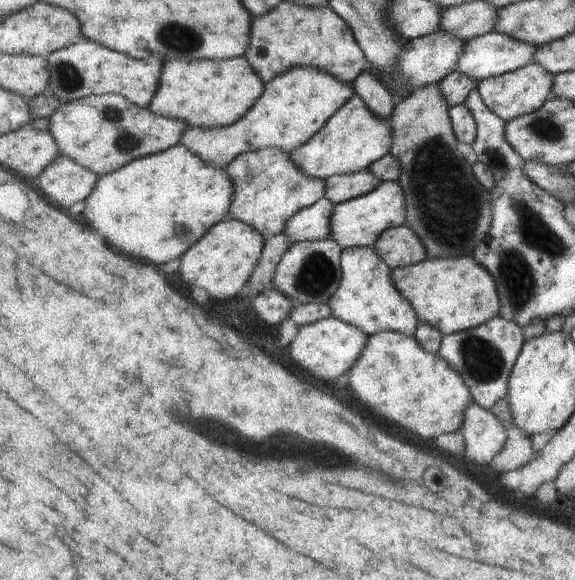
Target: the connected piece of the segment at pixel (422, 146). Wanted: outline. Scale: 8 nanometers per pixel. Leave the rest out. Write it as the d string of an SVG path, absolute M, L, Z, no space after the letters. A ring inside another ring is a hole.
M437 84L423 85L423 89L398 100L389 122L393 131L390 154L400 159L404 169L398 182L405 191L405 226L419 235L427 258L471 256L473 248L483 241L491 225L491 195L475 181L470 165L455 148L449 106L441 97Z

